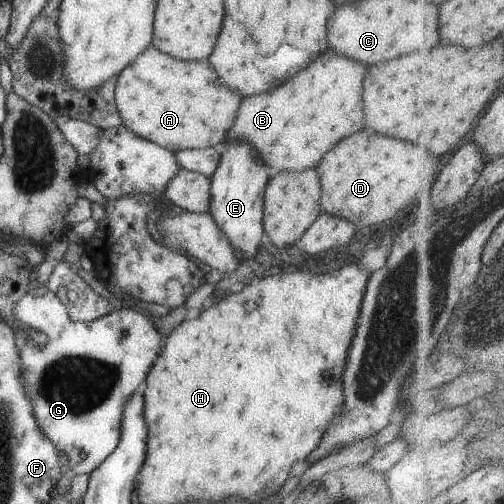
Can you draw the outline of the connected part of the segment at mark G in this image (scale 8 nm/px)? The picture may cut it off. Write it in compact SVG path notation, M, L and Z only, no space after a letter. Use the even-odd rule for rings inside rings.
M42 284L29 289L14 302L12 311L22 326L16 331L11 330L20 356L20 377L24 378L24 393L33 407L38 429L53 443L57 453L68 457L71 476L88 475L117 446L123 405L143 382L158 355L162 347L161 334L153 327L151 317L143 316L131 308L113 310L101 318L87 322L71 320L67 309L55 293L51 293ZM33 331L46 334L45 344L33 342L30 335Z

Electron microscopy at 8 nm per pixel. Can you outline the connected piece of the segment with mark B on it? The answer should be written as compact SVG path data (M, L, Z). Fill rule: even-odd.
M327 50L281 86L257 96L242 98L235 120L220 144L248 142L256 150L260 161L266 164L269 178L281 171L313 168L329 146L363 128L363 76L363 64Z

